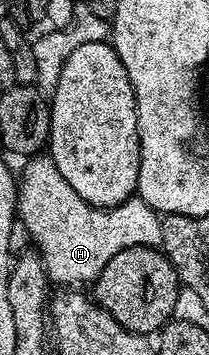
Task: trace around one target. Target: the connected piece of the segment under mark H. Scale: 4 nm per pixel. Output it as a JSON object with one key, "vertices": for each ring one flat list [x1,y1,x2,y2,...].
{"vertices":[[44,153,29,158,24,176,18,179,18,219,33,239,49,280,60,285,84,285,106,269,110,257,131,247,159,248,162,241,161,216,146,201,133,197,116,207,92,207,58,173,58,165]]}

